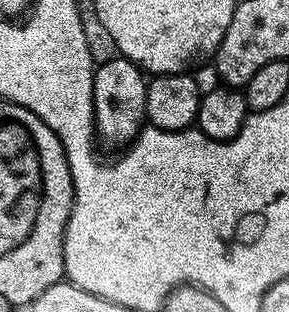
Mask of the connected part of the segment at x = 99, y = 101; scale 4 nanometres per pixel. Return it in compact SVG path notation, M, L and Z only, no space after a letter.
M113 54L110 60L96 65L93 70L93 126L98 137L109 144L128 146L146 127L145 107L149 80L141 67L123 55Z

